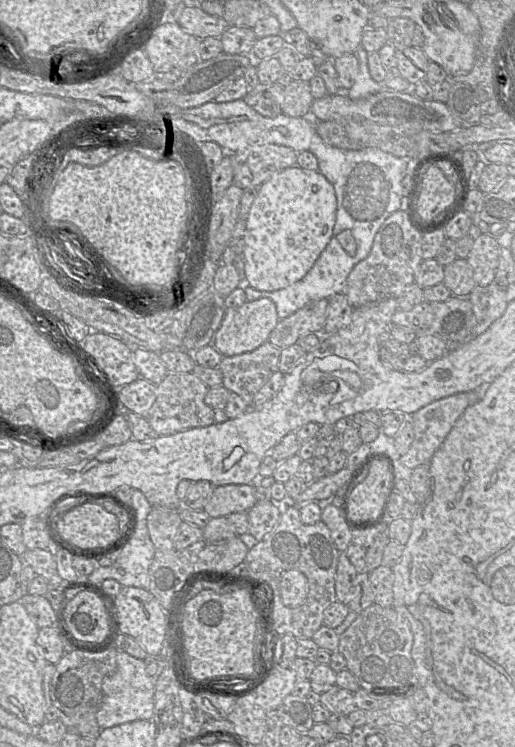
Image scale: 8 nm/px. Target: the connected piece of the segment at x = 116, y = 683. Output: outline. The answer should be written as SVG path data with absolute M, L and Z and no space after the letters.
M117 650L116 669L102 683L102 701L96 714L98 725L106 729L136 720L151 720L154 694L154 679L147 674L144 661Z

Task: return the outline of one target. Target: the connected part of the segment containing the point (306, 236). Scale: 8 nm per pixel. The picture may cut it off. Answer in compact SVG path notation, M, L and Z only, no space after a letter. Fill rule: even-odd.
M298 165L286 168L264 182L259 188L246 219L244 236L244 271L250 287L273 292L302 279L312 268L333 236L337 198L333 185L319 172Z

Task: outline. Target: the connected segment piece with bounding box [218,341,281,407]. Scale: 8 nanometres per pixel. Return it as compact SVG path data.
M268 341L252 352L222 358L219 369L223 375L223 384L229 392L239 395L250 407L256 393L278 371L281 349Z

